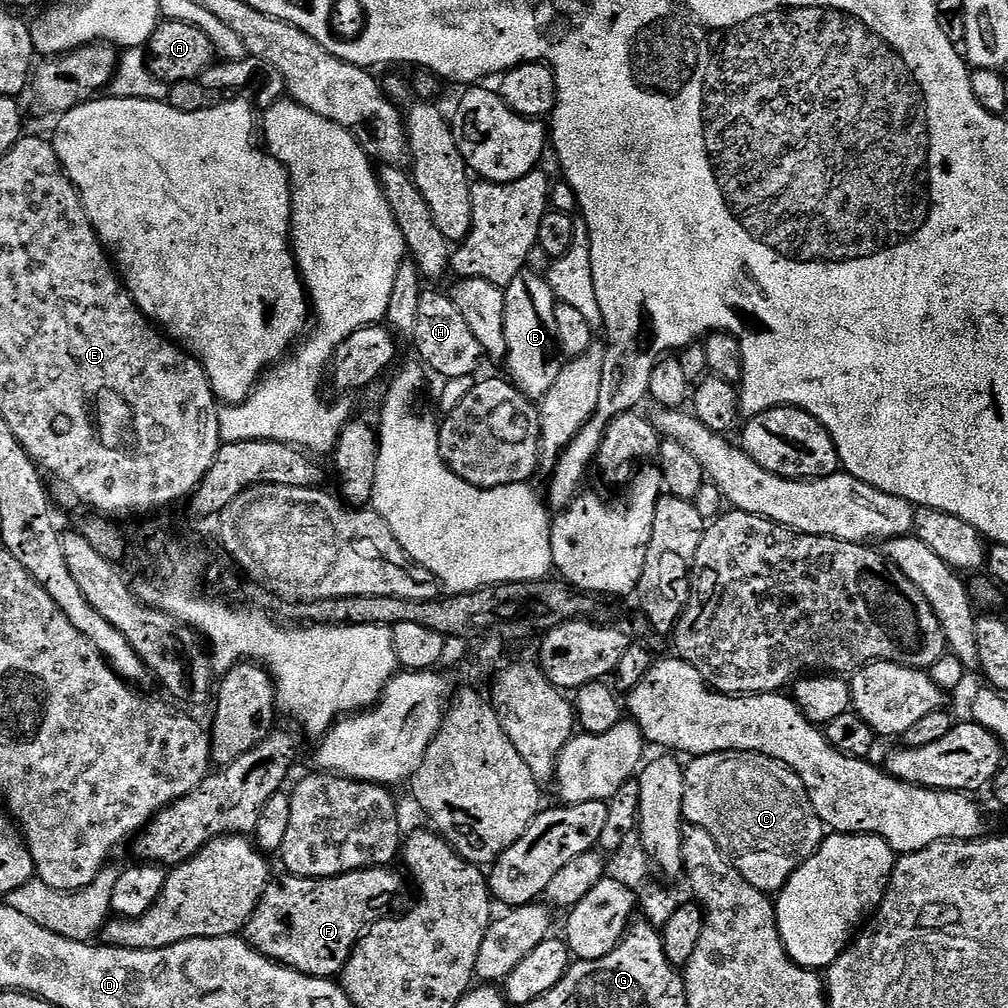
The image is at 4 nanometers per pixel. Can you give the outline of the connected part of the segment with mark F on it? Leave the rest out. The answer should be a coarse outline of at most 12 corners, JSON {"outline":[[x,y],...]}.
{"outline":[[394,869],[281,875],[246,925],[257,952],[339,977],[403,890]]}

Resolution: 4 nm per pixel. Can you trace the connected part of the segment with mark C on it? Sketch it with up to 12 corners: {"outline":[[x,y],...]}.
{"outline":[[697,756],[684,819],[779,893],[826,826],[793,768]]}

